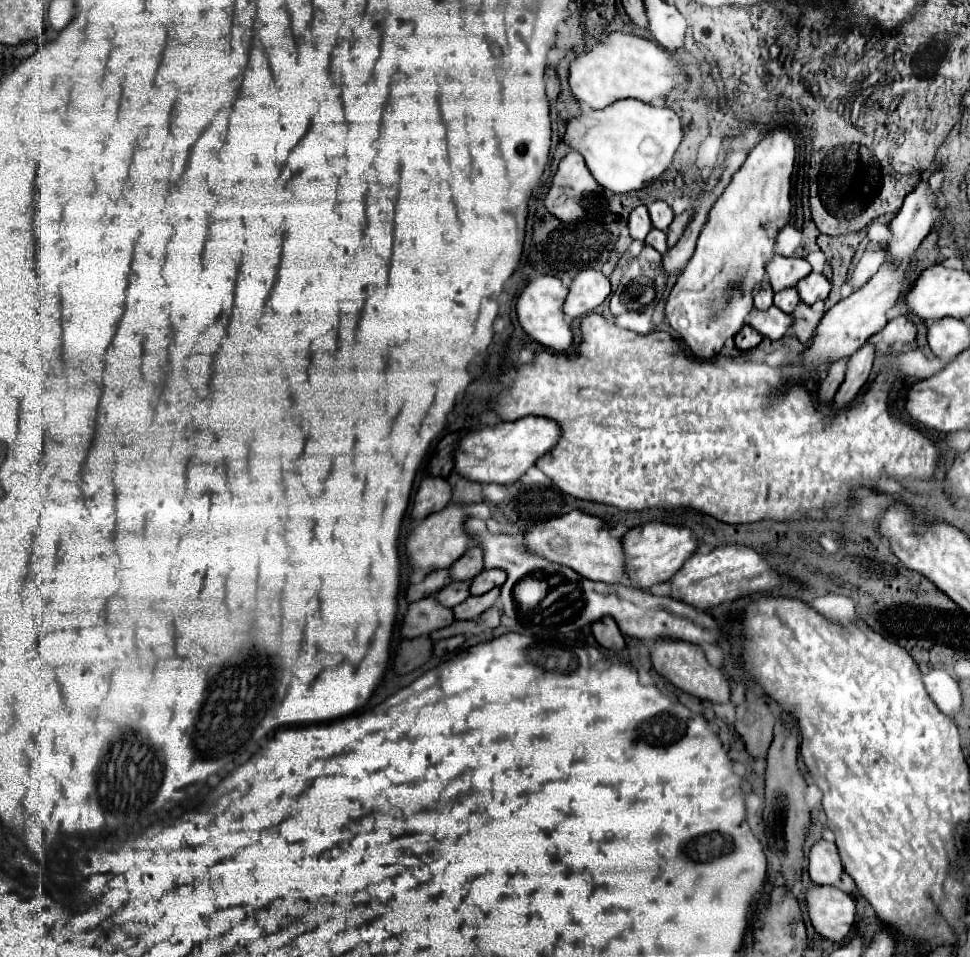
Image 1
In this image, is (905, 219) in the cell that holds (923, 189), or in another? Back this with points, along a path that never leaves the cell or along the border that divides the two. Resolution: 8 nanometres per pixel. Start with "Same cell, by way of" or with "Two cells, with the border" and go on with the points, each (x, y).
Same cell, by way of (908, 211)

